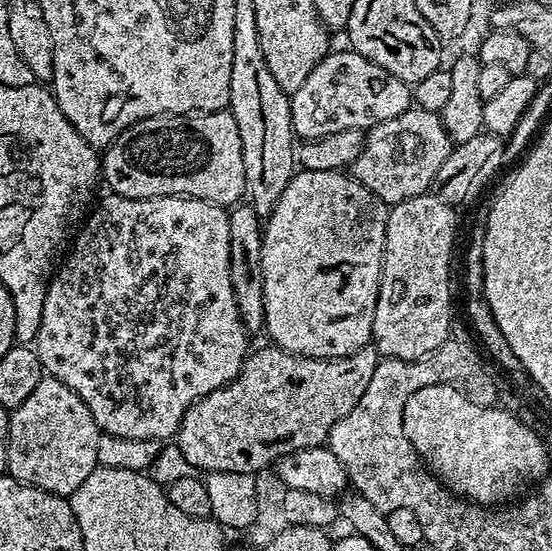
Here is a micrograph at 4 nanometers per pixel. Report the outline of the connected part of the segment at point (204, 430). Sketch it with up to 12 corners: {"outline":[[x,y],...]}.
{"outline":[[267,344],[176,434],[190,465],[260,474],[326,445],[380,354]]}

